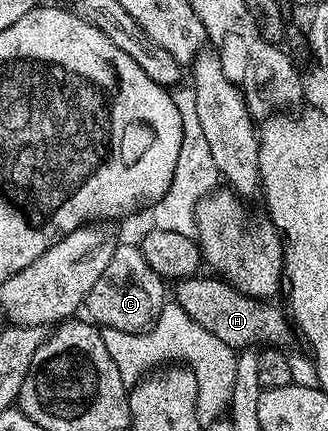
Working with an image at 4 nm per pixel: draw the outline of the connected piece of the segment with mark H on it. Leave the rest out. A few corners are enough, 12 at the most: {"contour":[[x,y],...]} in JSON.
{"contour":[[220,277],[178,279],[175,302],[223,345],[288,348],[276,302]]}

